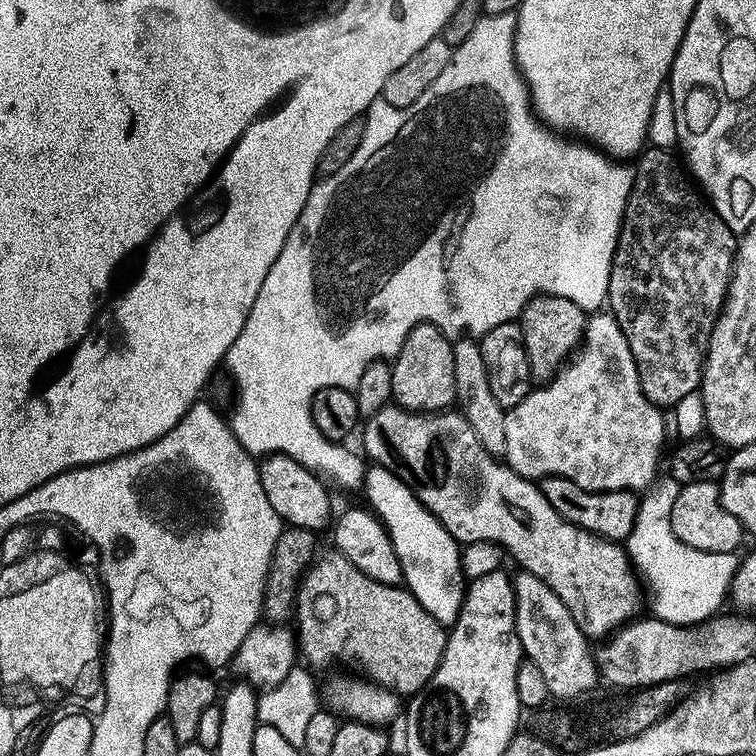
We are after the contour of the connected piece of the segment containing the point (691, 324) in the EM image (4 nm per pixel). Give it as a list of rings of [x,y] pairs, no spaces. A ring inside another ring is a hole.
[[[648,146],[635,161],[636,172],[634,168],[632,189],[628,191],[620,237],[616,240],[606,301],[622,334],[626,334],[642,394],[661,410],[671,409],[699,389],[708,335],[725,307],[734,261],[738,256],[738,240],[732,228],[726,226],[724,219],[695,187],[688,188],[689,177],[681,161],[671,155],[671,151]]]

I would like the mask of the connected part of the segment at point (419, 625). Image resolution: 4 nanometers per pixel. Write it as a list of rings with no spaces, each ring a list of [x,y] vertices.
[[[338,550],[331,551],[321,551],[315,557],[296,591],[294,631],[303,663],[313,669],[324,668],[335,656],[349,656],[368,671],[365,672],[367,679],[381,688],[389,688],[404,698],[415,696],[430,682],[434,670],[438,670],[442,662],[442,654],[448,645],[445,625],[433,618],[407,587],[378,582],[362,574],[362,570],[358,570],[358,566],[354,566],[354,562],[347,560]]]

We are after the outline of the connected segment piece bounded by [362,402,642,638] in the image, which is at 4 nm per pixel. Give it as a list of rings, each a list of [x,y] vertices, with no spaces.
[[[389,402],[384,407],[378,409],[373,416],[367,417],[362,424],[362,432],[364,428],[364,452],[363,455],[369,461],[375,462],[380,466],[396,466],[400,463],[402,467],[408,471],[406,480],[416,493],[416,499],[424,505],[428,511],[434,513],[440,519],[440,524],[449,532],[450,535],[461,545],[473,544],[479,540],[488,540],[492,544],[500,545],[505,553],[508,552],[514,559],[520,563],[519,567],[523,571],[534,574],[538,578],[542,578],[542,582],[546,582],[546,586],[550,586],[550,590],[554,590],[554,594],[558,594],[558,598],[562,598],[562,602],[566,606],[566,610],[570,610],[570,614],[574,618],[574,622],[578,622],[578,626],[584,635],[589,638],[607,638],[616,631],[617,628],[629,623],[637,615],[636,612],[640,608],[640,596],[642,600],[642,584],[638,579],[637,573],[634,571],[634,565],[628,559],[627,551],[615,540],[603,540],[600,536],[595,536],[593,532],[582,530],[578,526],[574,526],[570,522],[566,522],[554,510],[554,506],[550,506],[550,502],[546,502],[546,498],[540,492],[539,487],[533,481],[527,480],[525,476],[519,476],[514,469],[509,468],[507,463],[501,462],[497,457],[488,453],[479,442],[478,437],[471,429],[470,422],[467,418],[456,410],[445,410],[443,412],[407,412],[404,408],[397,406],[395,403]]]

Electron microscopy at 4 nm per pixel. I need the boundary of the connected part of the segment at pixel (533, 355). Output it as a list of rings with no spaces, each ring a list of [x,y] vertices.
[[[543,294],[529,300],[518,317],[522,330],[524,349],[528,355],[528,371],[533,377],[541,376],[547,382],[560,371],[562,365],[575,353],[582,343],[586,314],[570,298],[545,296]]]

